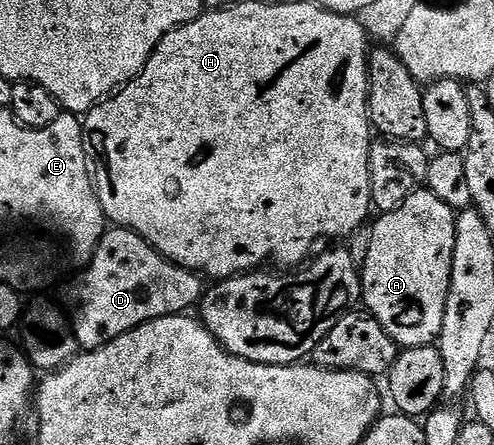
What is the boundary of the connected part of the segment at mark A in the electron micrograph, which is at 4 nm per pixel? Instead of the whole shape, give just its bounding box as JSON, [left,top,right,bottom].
[361,186,456,349]

